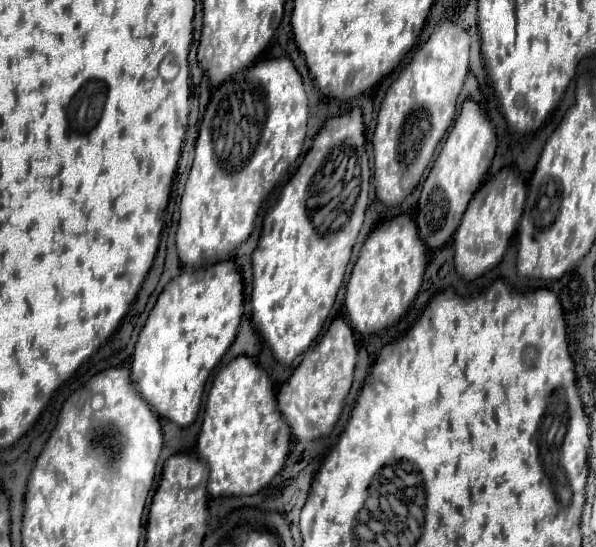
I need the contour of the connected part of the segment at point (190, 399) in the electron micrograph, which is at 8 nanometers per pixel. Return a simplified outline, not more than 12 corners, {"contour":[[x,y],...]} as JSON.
{"contour":[[232,259],[158,295],[132,355],[140,395],[180,427],[236,339]]}

